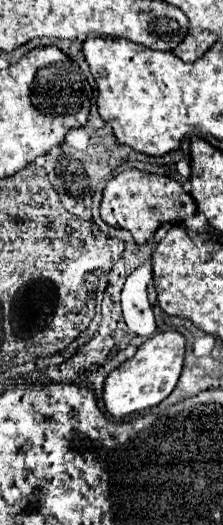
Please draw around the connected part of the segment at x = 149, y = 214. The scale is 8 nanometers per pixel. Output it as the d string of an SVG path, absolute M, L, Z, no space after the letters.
M126 170L116 174L102 190L100 214L110 226L120 226L132 232L138 244L144 244L160 226L196 214L192 196L170 176L148 174L142 170Z

